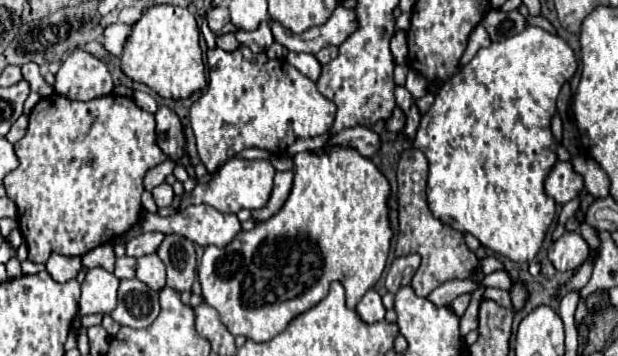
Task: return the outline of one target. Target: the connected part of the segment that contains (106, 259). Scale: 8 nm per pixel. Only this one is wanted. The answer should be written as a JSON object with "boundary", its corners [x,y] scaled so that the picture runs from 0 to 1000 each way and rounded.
{"boundary":[[[165,685],[165,691],[146,702],[146,708],[139,708],[139,713],[133,719],[133,742],[136,742],[139,753],[155,753],[155,747],[162,747],[162,753],[168,753],[168,758],[175,758],[175,764],[184,758],[184,730],[188,730],[188,719],[184,719],[184,702],[181,702],[178,685]]]}

